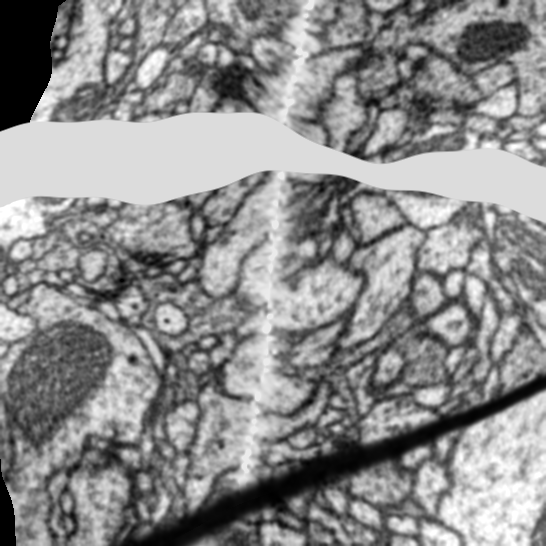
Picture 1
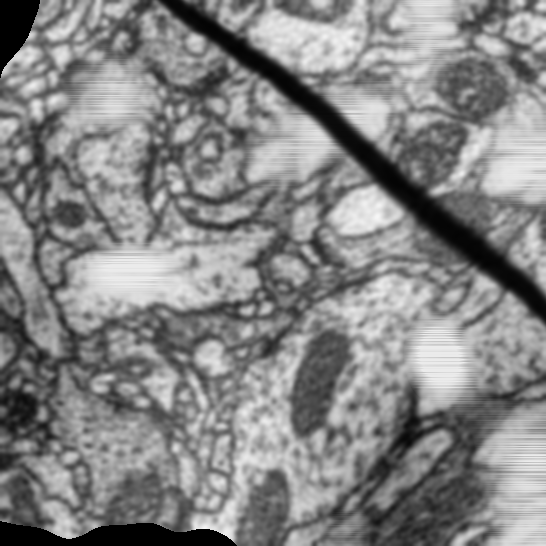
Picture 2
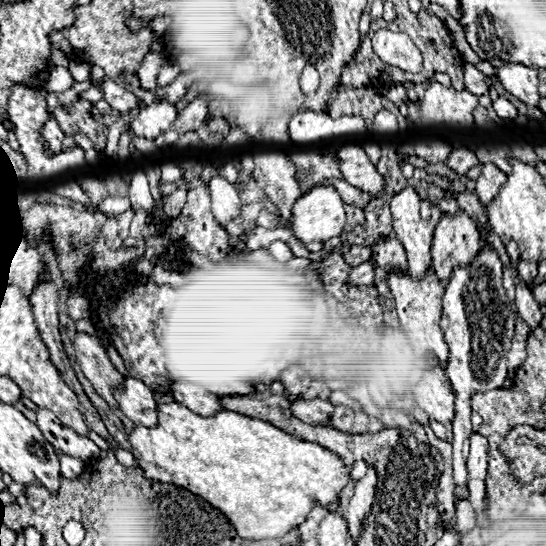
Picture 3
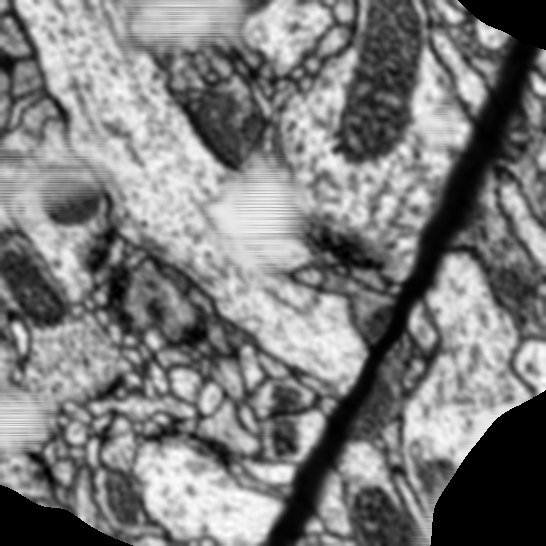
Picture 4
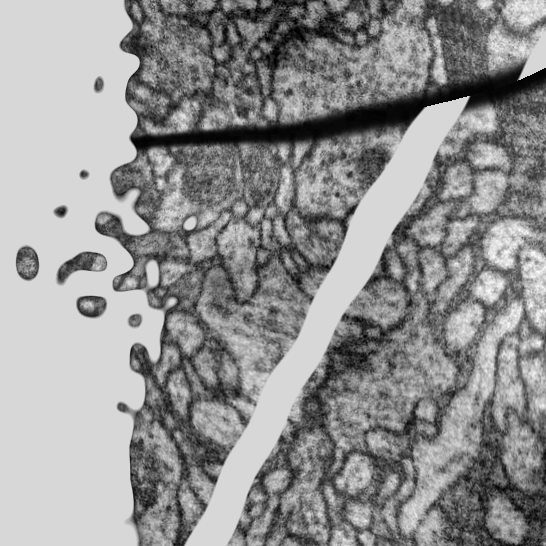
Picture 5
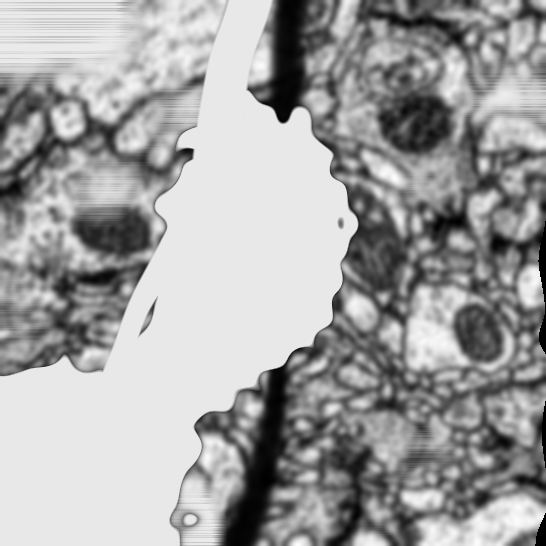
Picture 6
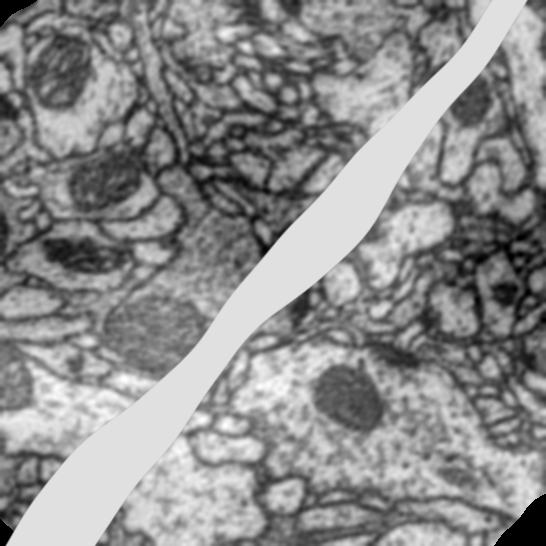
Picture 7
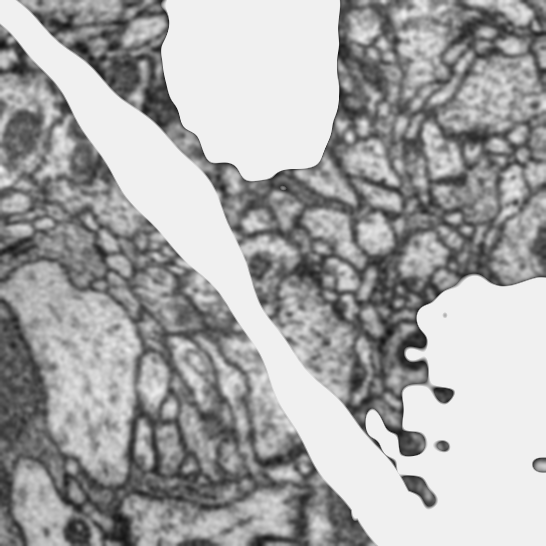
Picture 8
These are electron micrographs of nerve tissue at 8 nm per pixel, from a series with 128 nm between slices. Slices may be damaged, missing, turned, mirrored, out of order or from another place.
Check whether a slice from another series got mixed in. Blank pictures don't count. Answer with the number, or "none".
5

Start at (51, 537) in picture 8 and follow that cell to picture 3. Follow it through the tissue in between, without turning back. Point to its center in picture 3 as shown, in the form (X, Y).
(19, 447)

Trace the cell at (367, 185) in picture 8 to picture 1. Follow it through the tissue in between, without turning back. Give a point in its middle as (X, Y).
(317, 349)

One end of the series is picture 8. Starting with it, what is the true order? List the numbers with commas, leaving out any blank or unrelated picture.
8, 1, 3, 6, 7, 2, 4

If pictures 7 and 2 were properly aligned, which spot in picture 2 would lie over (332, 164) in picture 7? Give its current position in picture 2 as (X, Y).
(178, 219)

